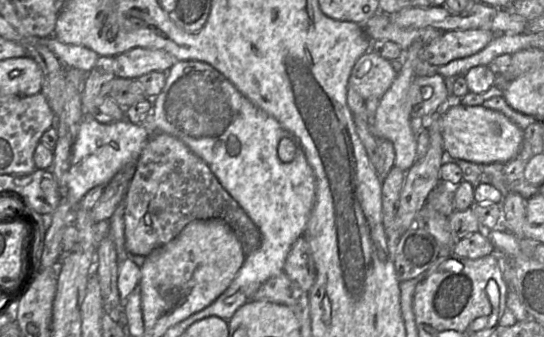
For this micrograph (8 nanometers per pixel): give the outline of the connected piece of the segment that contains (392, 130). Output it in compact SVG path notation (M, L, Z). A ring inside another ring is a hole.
M414 41L402 55L402 68L393 83L380 98L377 111L372 120L372 131L378 139L392 142L395 150L395 166L407 172L417 160L417 136L411 128L411 116L408 112L407 94L415 75L415 66L424 44Z

